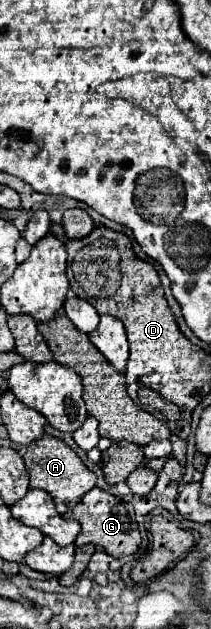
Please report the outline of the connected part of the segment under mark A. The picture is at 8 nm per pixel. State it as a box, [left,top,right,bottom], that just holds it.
[23,435,97,513]

